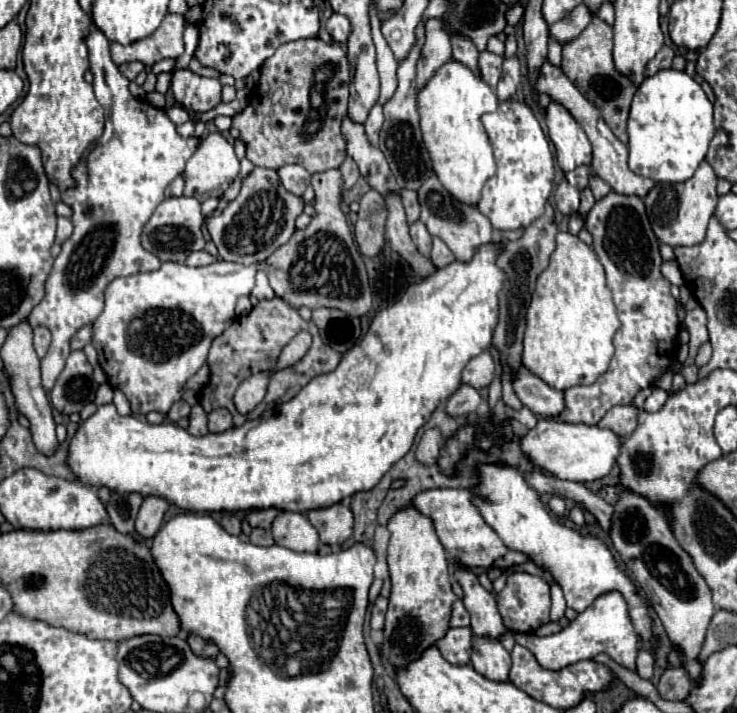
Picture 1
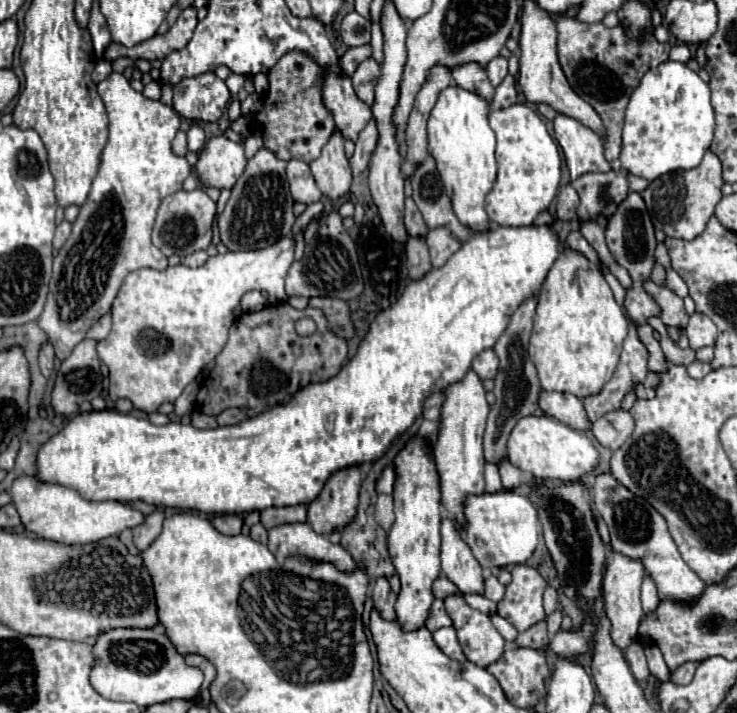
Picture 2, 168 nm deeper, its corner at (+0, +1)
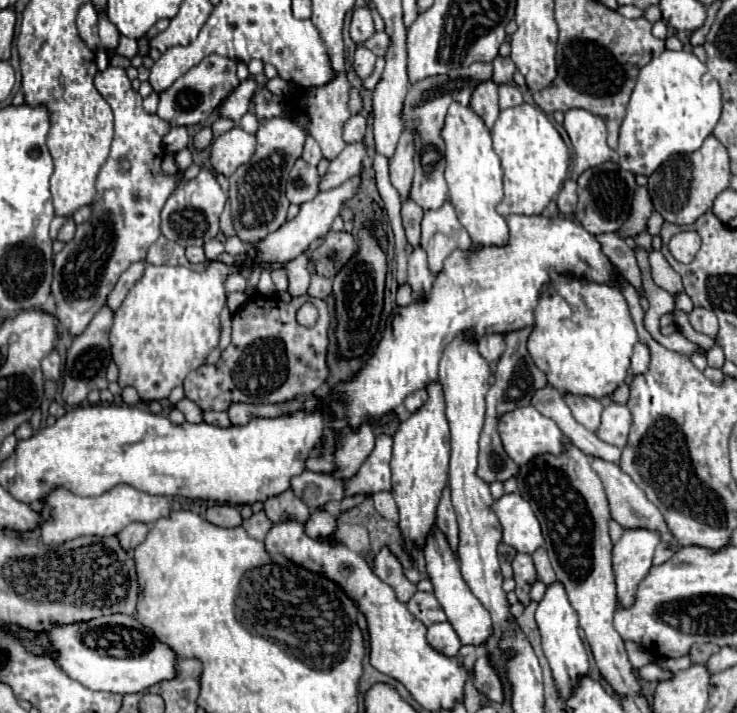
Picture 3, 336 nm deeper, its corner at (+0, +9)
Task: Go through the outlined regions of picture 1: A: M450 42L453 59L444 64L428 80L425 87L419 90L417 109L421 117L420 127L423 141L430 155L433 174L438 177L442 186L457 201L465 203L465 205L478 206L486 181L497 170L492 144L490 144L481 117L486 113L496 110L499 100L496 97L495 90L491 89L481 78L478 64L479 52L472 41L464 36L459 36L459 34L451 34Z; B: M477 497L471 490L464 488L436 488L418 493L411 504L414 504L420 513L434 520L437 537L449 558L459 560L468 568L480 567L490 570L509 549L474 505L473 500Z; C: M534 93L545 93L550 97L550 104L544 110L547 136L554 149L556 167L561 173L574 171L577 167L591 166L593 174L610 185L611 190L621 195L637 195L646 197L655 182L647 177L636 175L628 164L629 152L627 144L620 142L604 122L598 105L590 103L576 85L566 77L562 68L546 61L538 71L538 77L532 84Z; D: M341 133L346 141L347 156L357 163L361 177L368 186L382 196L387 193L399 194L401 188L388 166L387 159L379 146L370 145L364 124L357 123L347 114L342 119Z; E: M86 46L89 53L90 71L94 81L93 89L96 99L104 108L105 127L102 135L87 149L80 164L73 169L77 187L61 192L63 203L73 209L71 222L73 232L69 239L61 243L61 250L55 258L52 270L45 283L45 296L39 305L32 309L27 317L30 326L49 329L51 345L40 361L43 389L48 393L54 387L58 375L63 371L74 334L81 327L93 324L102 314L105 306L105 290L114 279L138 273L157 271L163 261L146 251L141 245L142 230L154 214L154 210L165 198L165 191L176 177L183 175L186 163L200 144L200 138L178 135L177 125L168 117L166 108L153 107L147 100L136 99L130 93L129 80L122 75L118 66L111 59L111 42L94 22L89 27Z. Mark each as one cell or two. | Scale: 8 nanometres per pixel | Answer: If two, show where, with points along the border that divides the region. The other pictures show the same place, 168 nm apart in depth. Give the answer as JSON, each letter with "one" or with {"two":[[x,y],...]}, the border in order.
{"A":{"two":[[453,60],[461,62],[480,77]]},"B":"one","C":{"two":[[551,101],[558,102],[584,131],[592,148],[591,165]]},"D":"one","E":"one"}

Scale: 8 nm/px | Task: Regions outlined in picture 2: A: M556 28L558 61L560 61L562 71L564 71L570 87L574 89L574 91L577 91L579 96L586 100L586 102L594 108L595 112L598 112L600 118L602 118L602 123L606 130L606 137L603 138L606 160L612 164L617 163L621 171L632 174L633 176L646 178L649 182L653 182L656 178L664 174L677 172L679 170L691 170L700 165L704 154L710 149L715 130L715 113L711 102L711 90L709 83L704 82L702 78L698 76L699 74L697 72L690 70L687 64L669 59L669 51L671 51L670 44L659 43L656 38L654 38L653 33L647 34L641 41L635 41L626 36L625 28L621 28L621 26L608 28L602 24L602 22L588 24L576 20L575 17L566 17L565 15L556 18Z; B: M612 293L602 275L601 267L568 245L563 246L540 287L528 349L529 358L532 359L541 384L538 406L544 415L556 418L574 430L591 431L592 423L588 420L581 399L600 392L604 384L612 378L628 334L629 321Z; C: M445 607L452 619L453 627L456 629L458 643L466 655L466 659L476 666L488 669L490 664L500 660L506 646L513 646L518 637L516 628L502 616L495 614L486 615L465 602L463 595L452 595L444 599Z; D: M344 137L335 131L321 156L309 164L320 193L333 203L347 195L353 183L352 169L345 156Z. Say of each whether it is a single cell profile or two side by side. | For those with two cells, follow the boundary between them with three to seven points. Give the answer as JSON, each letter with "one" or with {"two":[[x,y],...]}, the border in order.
{"A":{"two":[[668,59],[653,66],[629,96],[624,110],[621,148],[617,162]]},"B":{"two":[[541,389],[573,393],[580,399]]},"C":{"two":[[489,614],[489,620],[506,645]]},"D":"one"}

